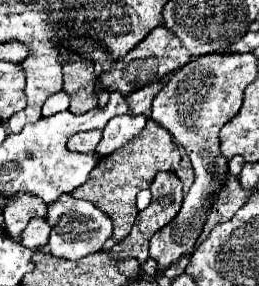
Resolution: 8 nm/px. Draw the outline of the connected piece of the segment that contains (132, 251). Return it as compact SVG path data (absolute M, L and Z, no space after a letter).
M171 171L157 173L155 181L151 183L151 193L153 193L151 205L147 209L139 211L131 233L111 249L111 257L135 257L135 259L139 259L139 263L145 263L149 259L149 241L151 241L151 237L161 227L165 227L169 221L173 221L173 217L179 213L179 207L181 207L181 201L183 201L181 187L183 187L183 183L179 181L179 177L175 173L171 173Z

